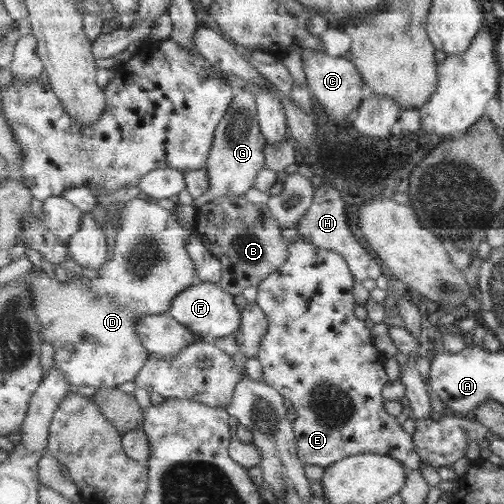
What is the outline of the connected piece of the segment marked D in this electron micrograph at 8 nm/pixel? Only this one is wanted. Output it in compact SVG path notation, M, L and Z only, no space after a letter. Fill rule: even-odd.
M143 196L127 203L121 211L119 225L113 255L100 267L99 277L59 282L44 271L27 273L26 284L32 293L35 314L39 316L39 324L43 324L43 340L53 345L53 365L65 374L73 389L85 386L115 388L123 382L134 382L151 354L139 337L137 320L145 314L169 313L180 292L187 291L199 281L197 263L187 249L191 236L198 235L197 229L188 230L174 209L167 210L156 200Z

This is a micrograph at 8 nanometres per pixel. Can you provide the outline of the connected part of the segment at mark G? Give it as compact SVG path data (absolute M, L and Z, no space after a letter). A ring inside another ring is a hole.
M243 88L231 103L230 110L217 127L214 147L210 150L206 170L210 179L210 190L195 200L195 206L203 206L221 196L243 196L254 187L259 172L266 168L266 136L258 119L257 91Z

